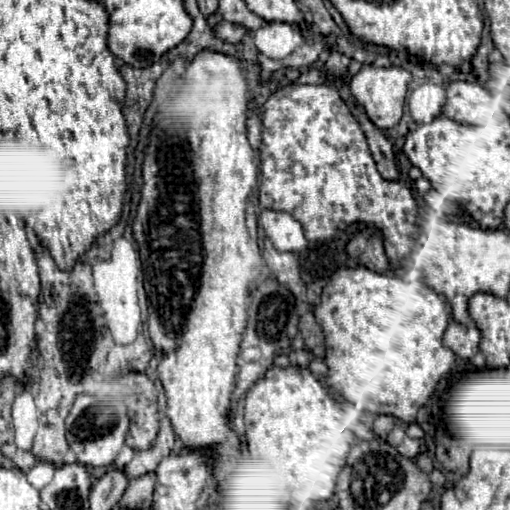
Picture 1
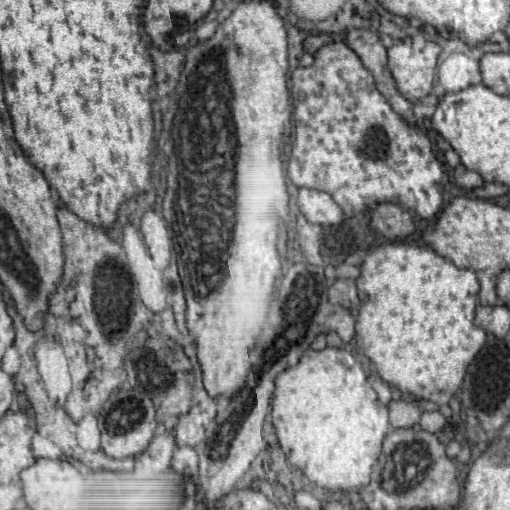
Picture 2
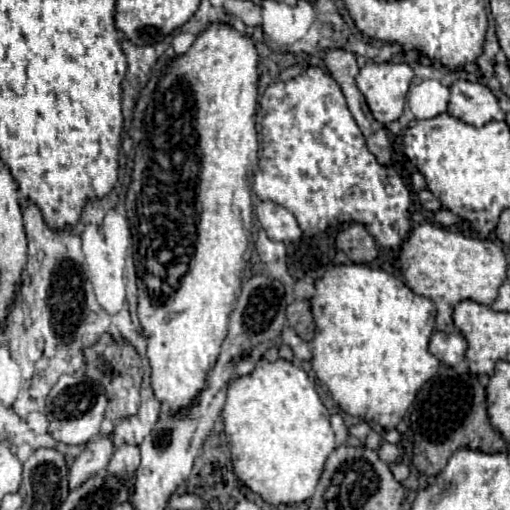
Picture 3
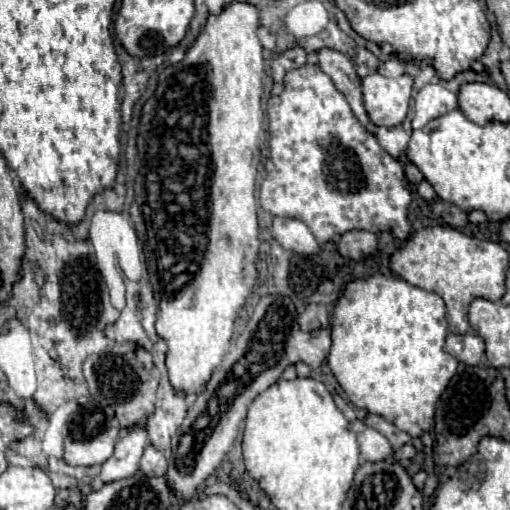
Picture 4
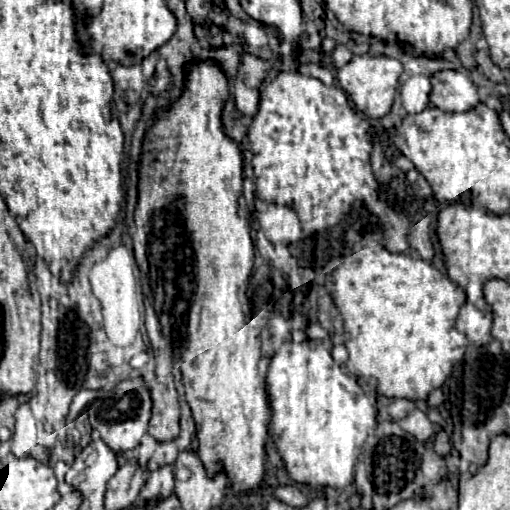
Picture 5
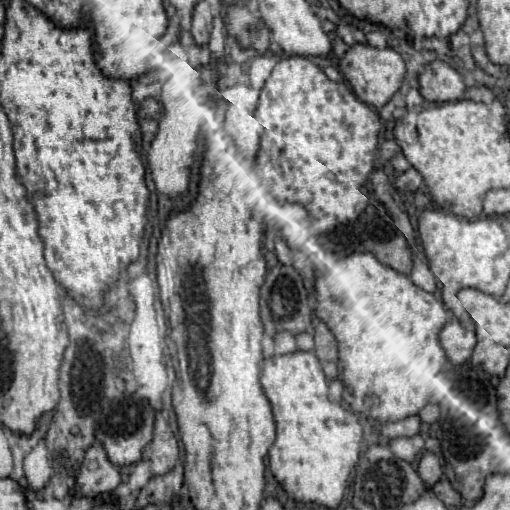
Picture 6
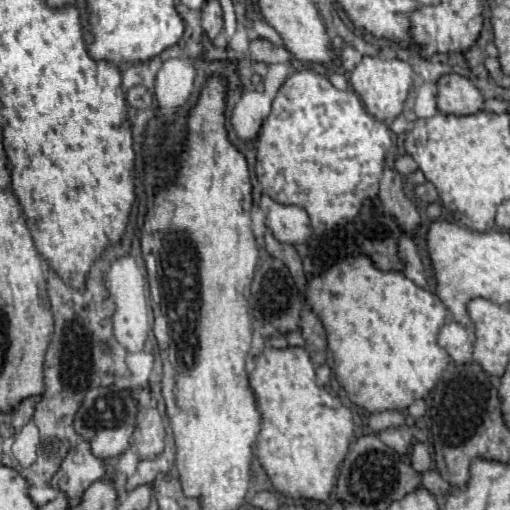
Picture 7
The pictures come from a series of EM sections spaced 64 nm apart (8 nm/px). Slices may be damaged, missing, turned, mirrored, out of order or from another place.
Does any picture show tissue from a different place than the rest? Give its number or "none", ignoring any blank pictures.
none

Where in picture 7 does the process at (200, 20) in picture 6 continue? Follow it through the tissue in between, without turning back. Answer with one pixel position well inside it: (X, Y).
(213, 18)

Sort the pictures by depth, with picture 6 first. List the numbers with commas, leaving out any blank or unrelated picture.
6, 7, 5, 1, 3, 2, 4

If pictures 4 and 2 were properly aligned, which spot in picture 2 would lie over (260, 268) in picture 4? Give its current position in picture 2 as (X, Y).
(288, 243)

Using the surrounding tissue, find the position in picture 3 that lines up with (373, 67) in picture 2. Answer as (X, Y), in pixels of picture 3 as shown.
(346, 89)

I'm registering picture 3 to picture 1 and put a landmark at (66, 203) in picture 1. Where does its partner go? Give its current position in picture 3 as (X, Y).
(62, 179)

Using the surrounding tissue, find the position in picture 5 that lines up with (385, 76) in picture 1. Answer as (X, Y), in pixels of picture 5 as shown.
(376, 68)

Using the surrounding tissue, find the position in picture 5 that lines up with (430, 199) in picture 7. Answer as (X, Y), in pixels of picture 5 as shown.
(421, 194)

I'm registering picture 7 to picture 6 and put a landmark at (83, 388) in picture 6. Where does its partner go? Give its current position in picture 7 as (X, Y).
(72, 377)

